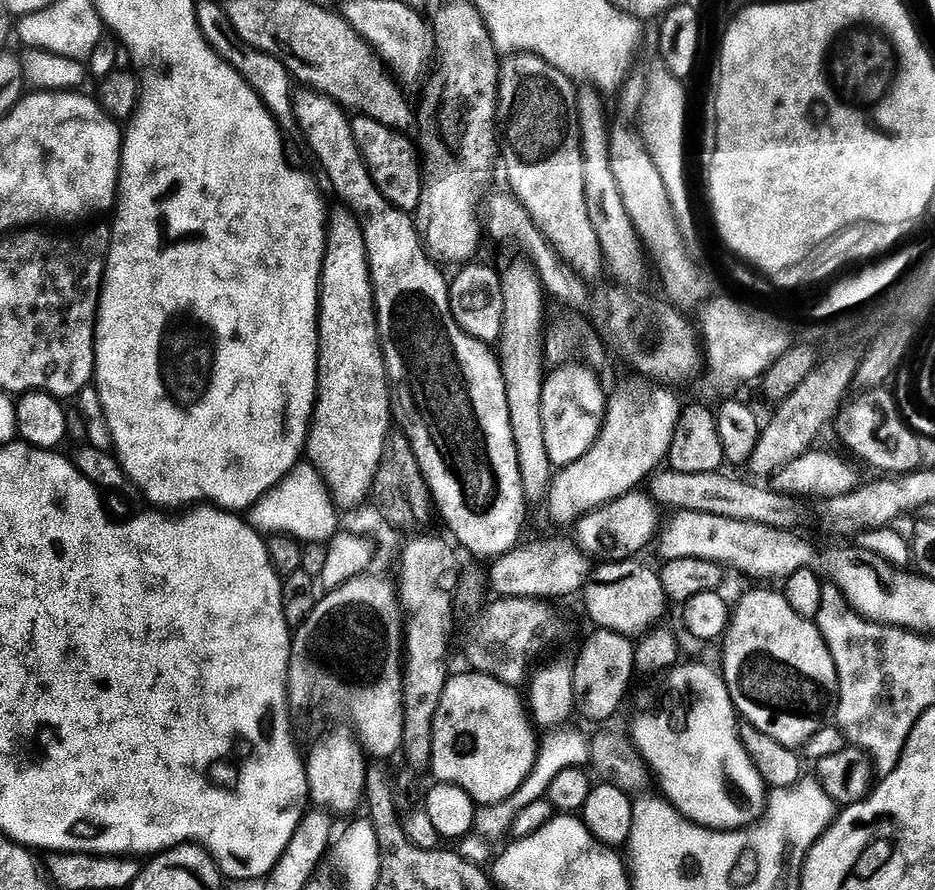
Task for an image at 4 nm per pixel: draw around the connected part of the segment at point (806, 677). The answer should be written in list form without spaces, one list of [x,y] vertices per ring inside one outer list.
[[[760,588],[757,592],[745,591],[739,599],[736,600],[734,607],[731,609],[731,623],[728,626],[726,635],[723,637],[724,644],[724,668],[722,667],[722,675],[724,684],[728,687],[728,693],[732,699],[732,707],[737,713],[741,712],[745,716],[747,723],[753,728],[757,728],[762,734],[769,735],[774,742],[780,743],[786,748],[793,750],[803,749],[808,740],[814,738],[819,731],[826,726],[827,718],[830,716],[830,709],[834,704],[834,697],[837,695],[836,687],[836,663],[832,657],[832,648],[824,641],[824,636],[807,620],[804,616],[796,613],[797,609],[793,604],[787,601],[787,598],[779,591],[767,592],[766,589]]]

